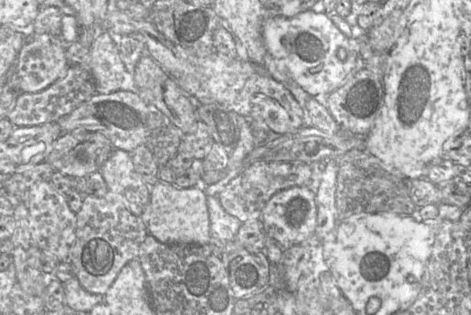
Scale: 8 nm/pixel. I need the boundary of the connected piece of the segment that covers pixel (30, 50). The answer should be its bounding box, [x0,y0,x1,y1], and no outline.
[16,33,69,93]

